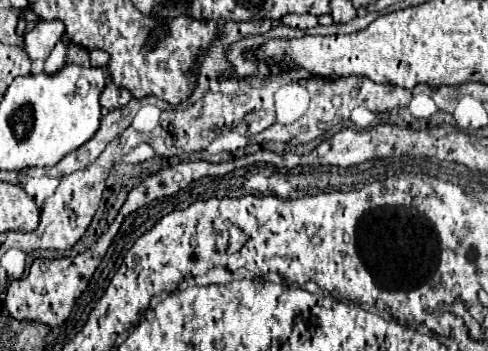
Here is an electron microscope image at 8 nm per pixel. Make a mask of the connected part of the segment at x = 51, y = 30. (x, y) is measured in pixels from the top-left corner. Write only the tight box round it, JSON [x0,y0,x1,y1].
[26,19,64,61]

